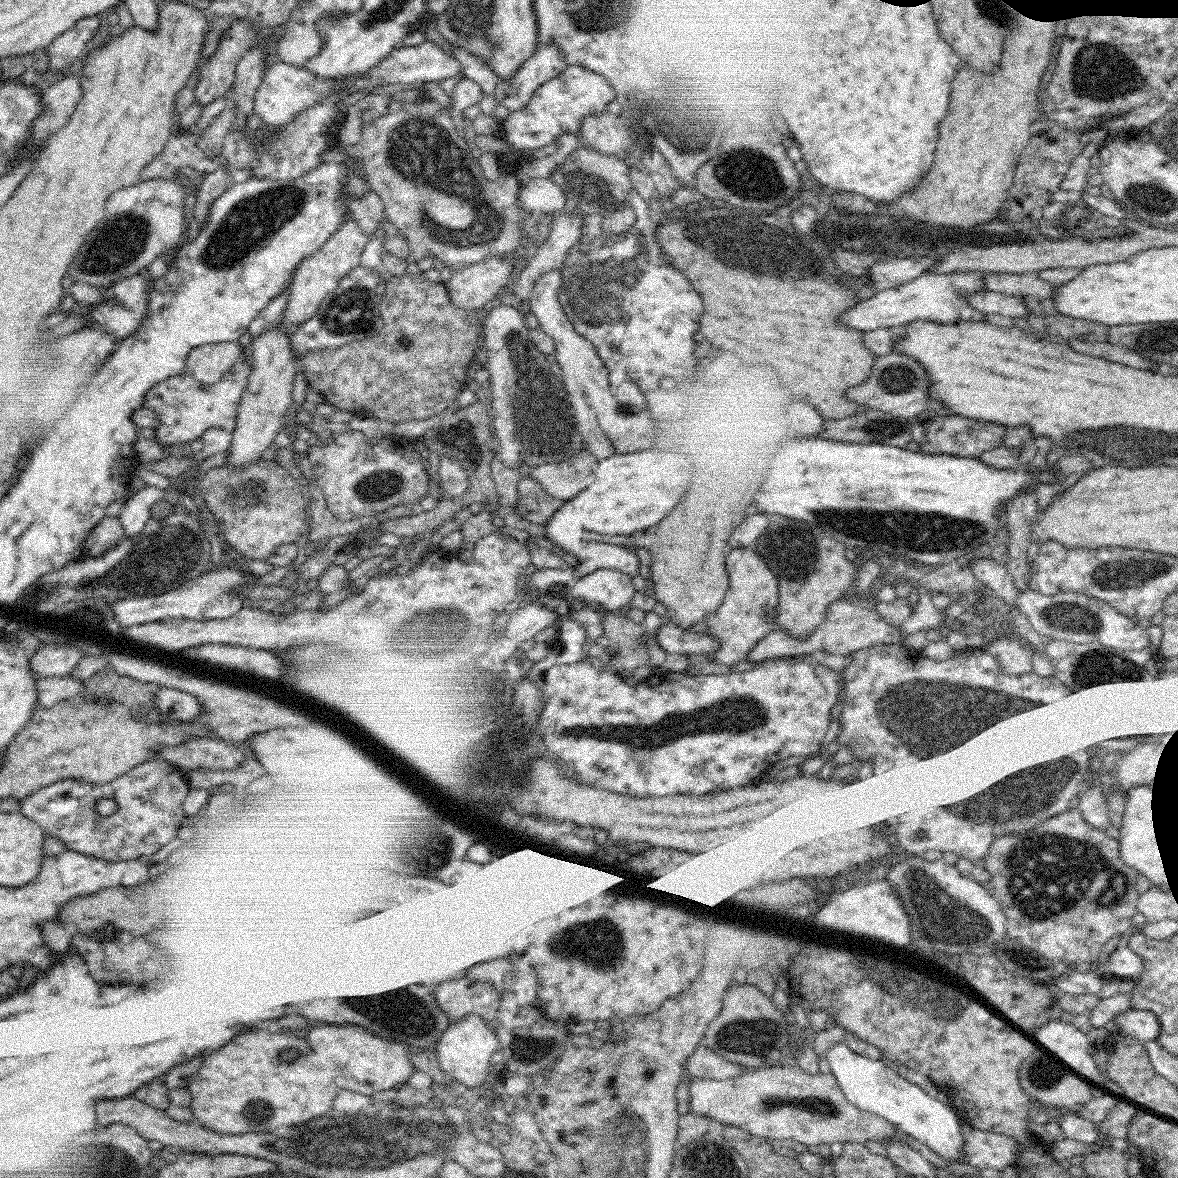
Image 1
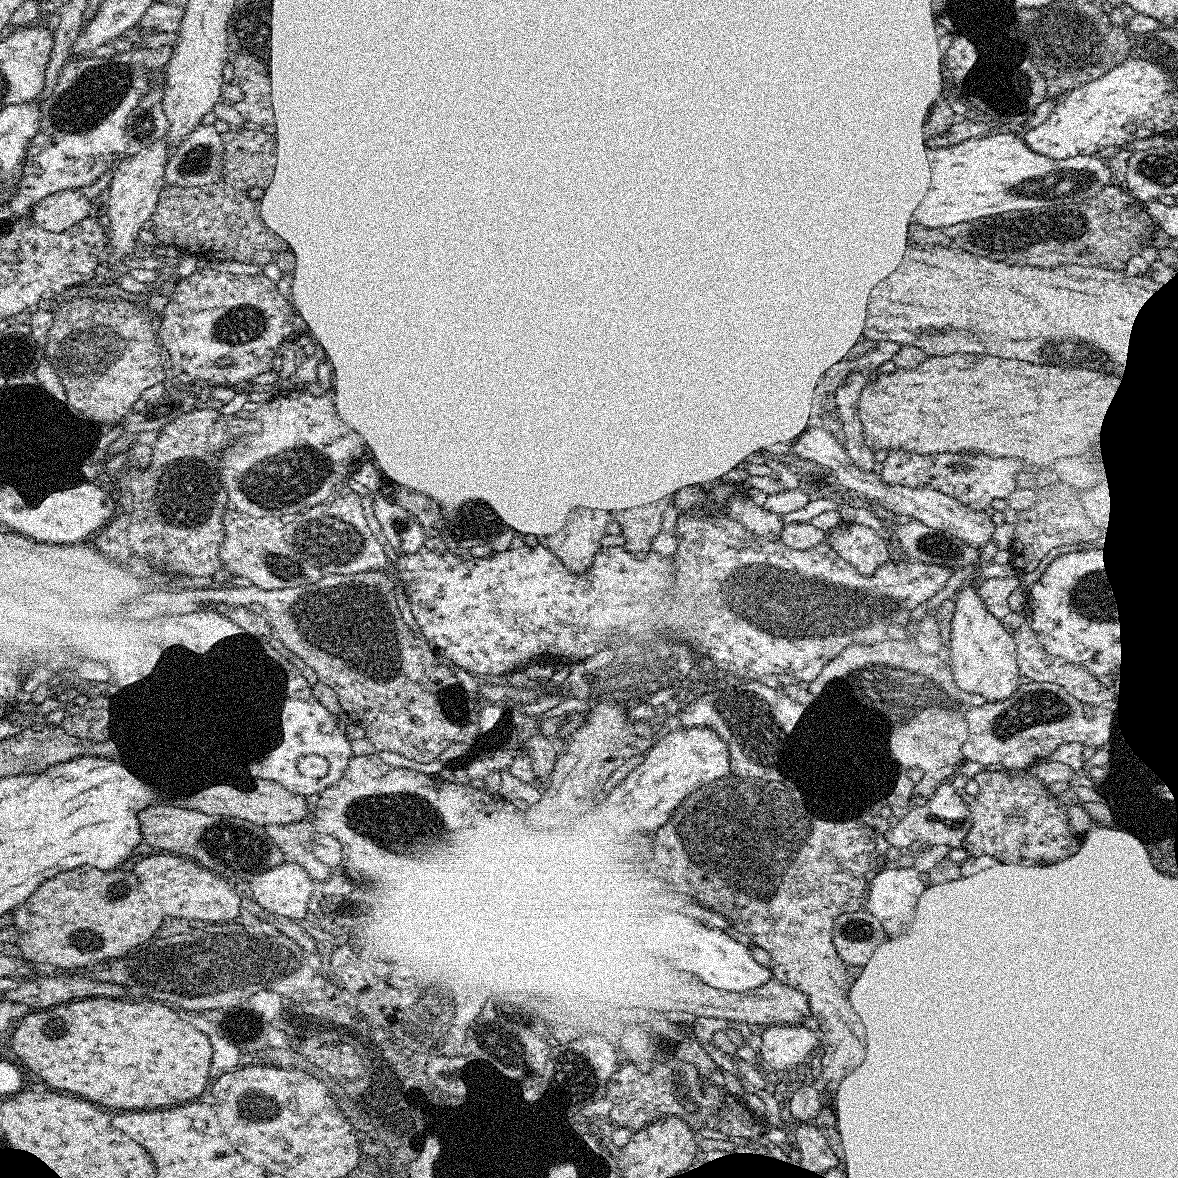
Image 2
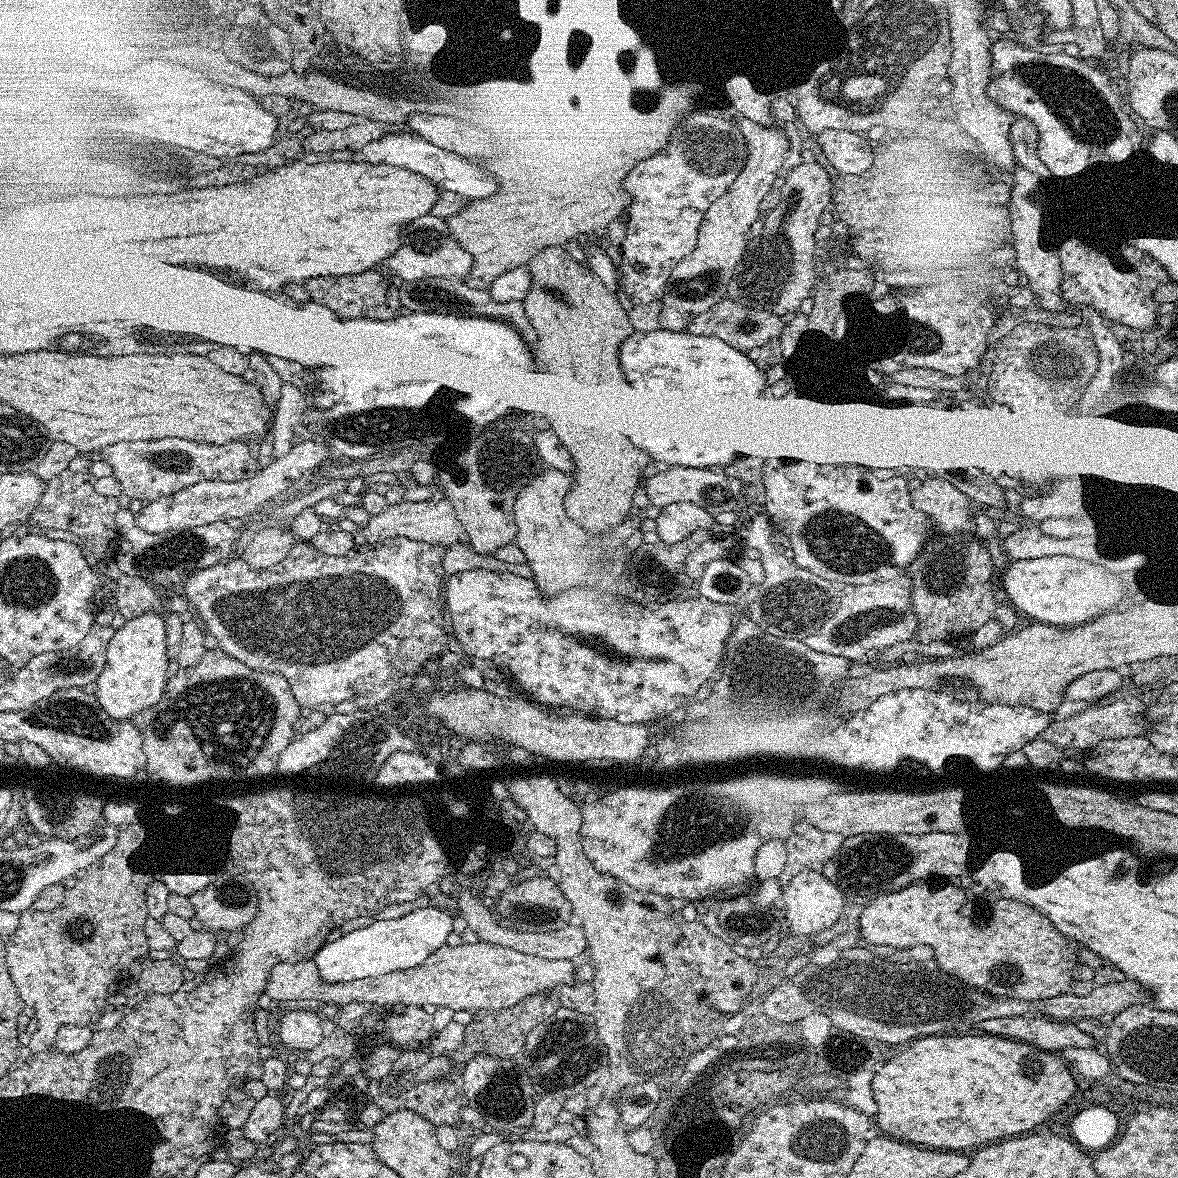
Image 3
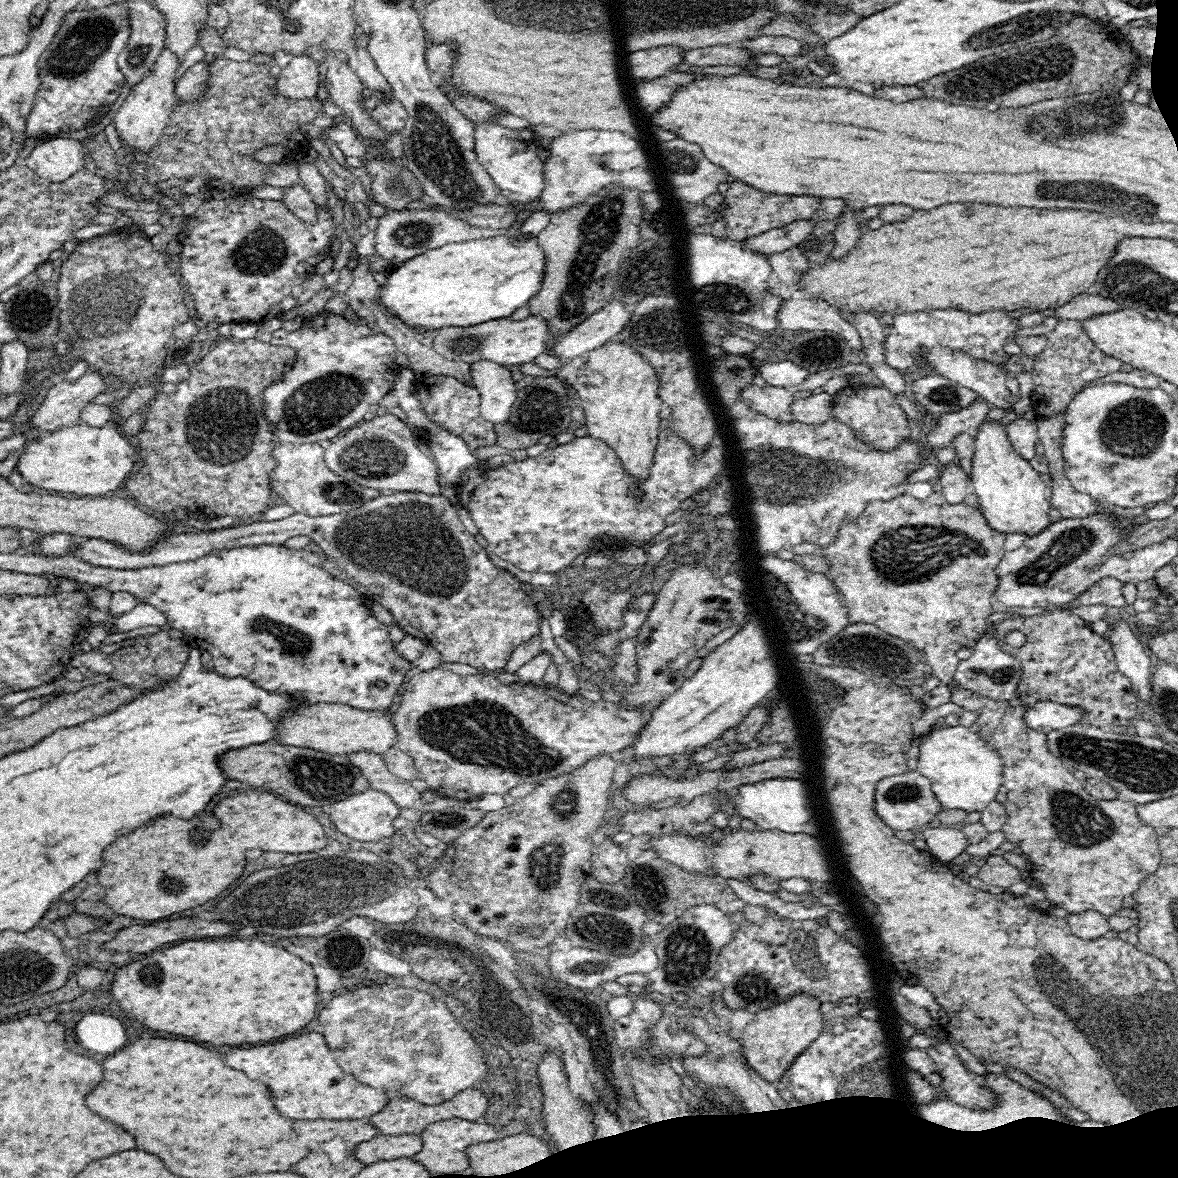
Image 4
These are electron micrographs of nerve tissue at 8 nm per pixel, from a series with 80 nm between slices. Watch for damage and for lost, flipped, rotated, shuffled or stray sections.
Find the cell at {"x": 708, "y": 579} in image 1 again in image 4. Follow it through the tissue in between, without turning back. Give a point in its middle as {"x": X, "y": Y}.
{"x": 584, "y": 244}

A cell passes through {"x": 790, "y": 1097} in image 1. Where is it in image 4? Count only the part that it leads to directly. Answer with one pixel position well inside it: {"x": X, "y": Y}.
{"x": 780, "y": 856}

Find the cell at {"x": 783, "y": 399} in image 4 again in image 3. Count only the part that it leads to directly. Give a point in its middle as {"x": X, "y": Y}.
{"x": 435, "y": 523}

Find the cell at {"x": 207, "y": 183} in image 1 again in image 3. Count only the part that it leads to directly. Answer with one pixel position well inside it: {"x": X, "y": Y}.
{"x": 1085, "y": 31}

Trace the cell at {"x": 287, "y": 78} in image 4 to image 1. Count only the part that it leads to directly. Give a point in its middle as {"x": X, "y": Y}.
{"x": 472, "y": 287}

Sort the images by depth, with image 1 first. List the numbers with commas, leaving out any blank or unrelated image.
1, 3, 2, 4

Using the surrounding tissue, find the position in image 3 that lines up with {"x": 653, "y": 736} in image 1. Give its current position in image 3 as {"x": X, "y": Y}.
{"x": 618, "y": 657}

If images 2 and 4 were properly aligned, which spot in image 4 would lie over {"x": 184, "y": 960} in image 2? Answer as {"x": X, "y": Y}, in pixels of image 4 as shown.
{"x": 274, "y": 893}

